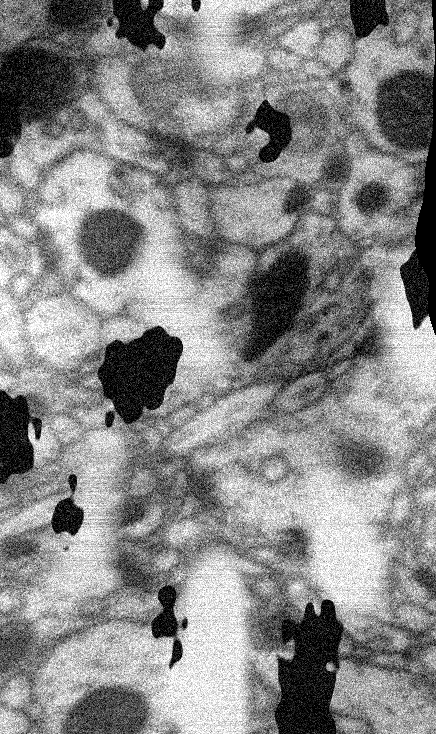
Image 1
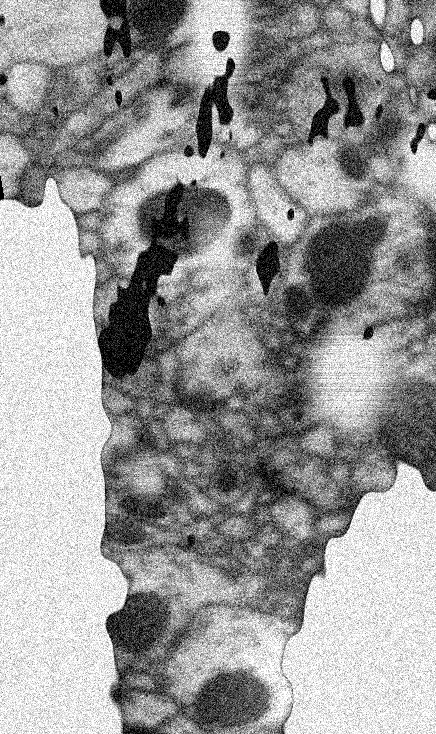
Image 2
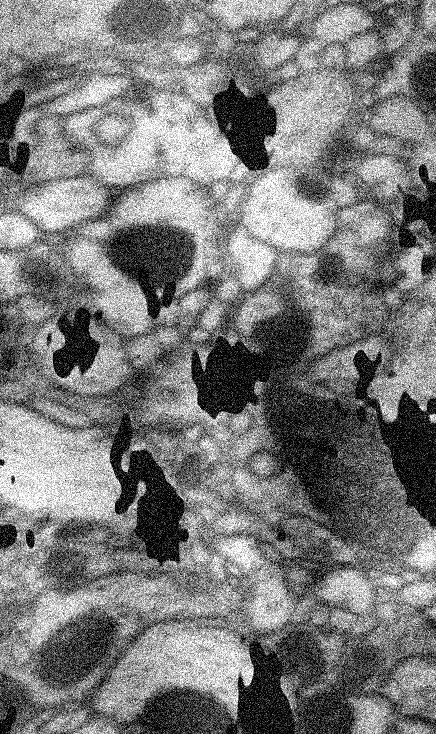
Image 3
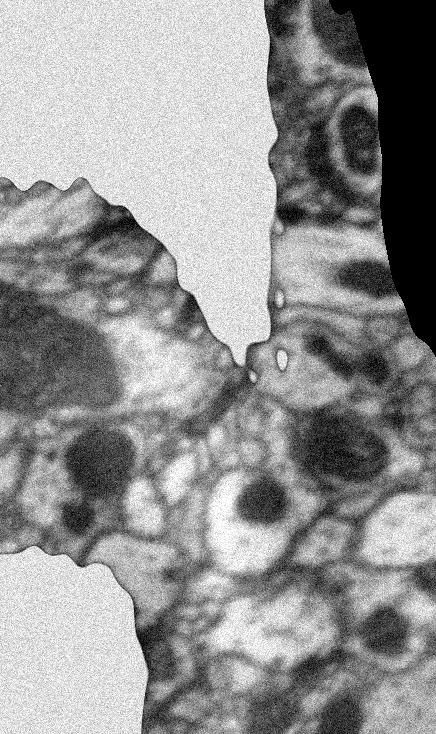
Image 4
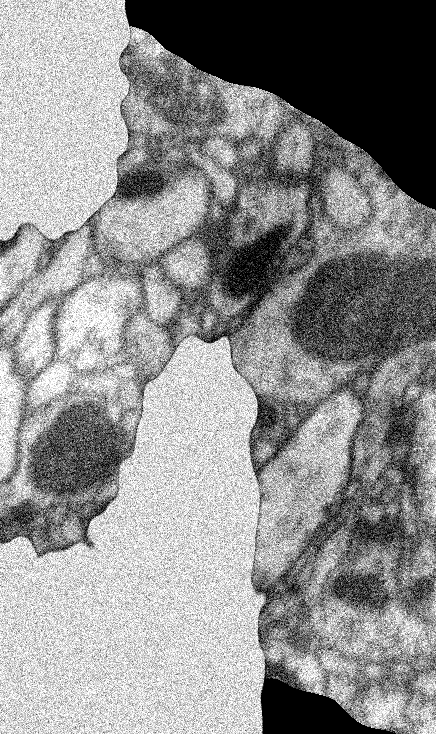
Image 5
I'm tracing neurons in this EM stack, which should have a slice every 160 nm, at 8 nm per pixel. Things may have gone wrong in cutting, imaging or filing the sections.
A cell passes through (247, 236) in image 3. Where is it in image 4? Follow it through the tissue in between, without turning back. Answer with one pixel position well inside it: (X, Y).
(140, 512)

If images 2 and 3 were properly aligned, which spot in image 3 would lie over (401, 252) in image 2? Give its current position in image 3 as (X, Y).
(352, 280)

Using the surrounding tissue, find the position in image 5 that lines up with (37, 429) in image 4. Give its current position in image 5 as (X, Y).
(294, 255)

